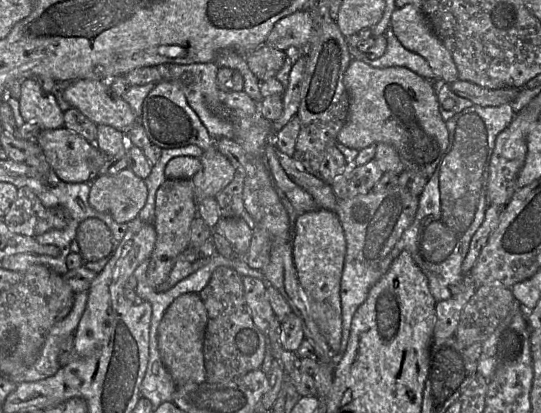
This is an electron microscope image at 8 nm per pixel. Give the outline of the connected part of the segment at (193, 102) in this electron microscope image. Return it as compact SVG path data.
M214 63L162 64L158 65L157 69L161 74L160 81L169 81L177 85L183 92L188 105L199 117L214 141L219 138L233 139L235 132L229 119L220 119L211 111L211 107L220 105L220 90L216 81L219 69L217 65Z

